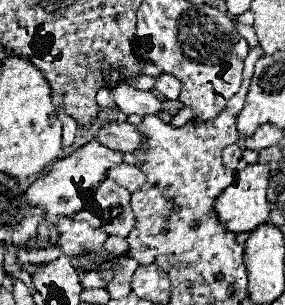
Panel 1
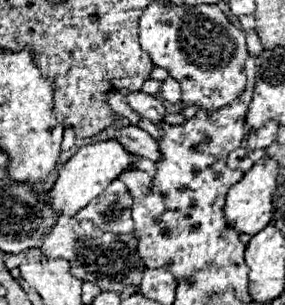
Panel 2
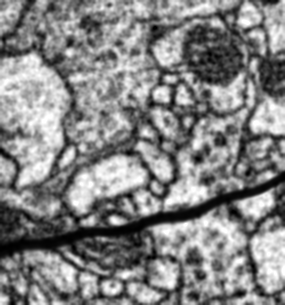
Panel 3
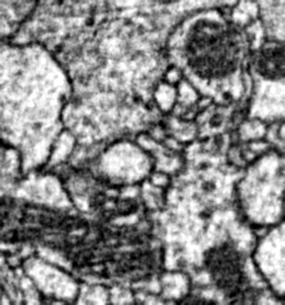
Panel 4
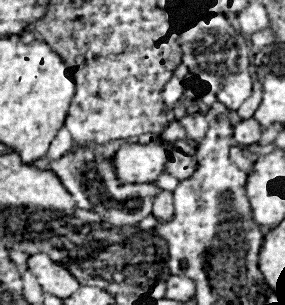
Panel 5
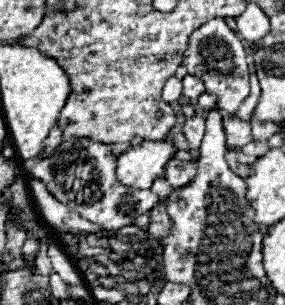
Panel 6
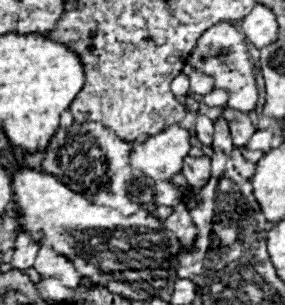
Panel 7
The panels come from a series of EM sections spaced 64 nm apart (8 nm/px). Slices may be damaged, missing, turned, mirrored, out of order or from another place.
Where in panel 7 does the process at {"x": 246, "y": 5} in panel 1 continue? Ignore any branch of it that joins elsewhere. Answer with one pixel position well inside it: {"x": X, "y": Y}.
{"x": 261, "y": 26}

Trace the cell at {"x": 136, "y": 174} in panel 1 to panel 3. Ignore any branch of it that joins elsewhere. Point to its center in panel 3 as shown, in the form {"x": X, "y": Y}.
{"x": 147, "y": 205}

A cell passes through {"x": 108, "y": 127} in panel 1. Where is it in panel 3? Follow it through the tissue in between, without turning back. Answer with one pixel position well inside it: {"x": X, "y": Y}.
{"x": 161, "y": 166}

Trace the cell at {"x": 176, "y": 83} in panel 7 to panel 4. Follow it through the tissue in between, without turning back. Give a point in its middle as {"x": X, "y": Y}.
{"x": 165, "y": 96}

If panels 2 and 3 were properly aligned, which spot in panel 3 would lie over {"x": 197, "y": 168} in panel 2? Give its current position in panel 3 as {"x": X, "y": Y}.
{"x": 200, "y": 181}

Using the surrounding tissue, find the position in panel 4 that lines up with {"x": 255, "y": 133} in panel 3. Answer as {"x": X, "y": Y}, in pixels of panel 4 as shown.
{"x": 252, "y": 118}

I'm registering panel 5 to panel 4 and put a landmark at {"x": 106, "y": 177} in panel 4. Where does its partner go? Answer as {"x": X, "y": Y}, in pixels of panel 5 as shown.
{"x": 105, "y": 175}

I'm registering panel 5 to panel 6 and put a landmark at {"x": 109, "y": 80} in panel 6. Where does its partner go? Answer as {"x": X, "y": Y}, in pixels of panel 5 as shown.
{"x": 116, "y": 77}

